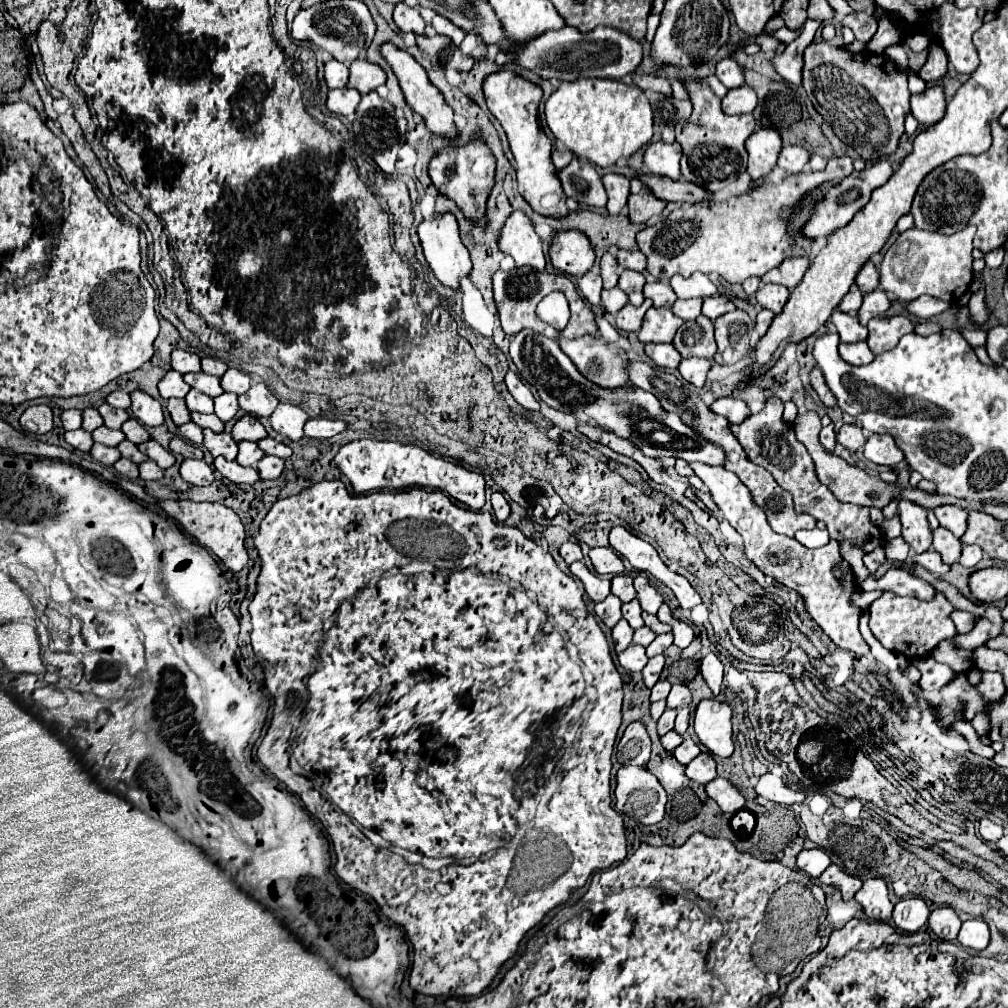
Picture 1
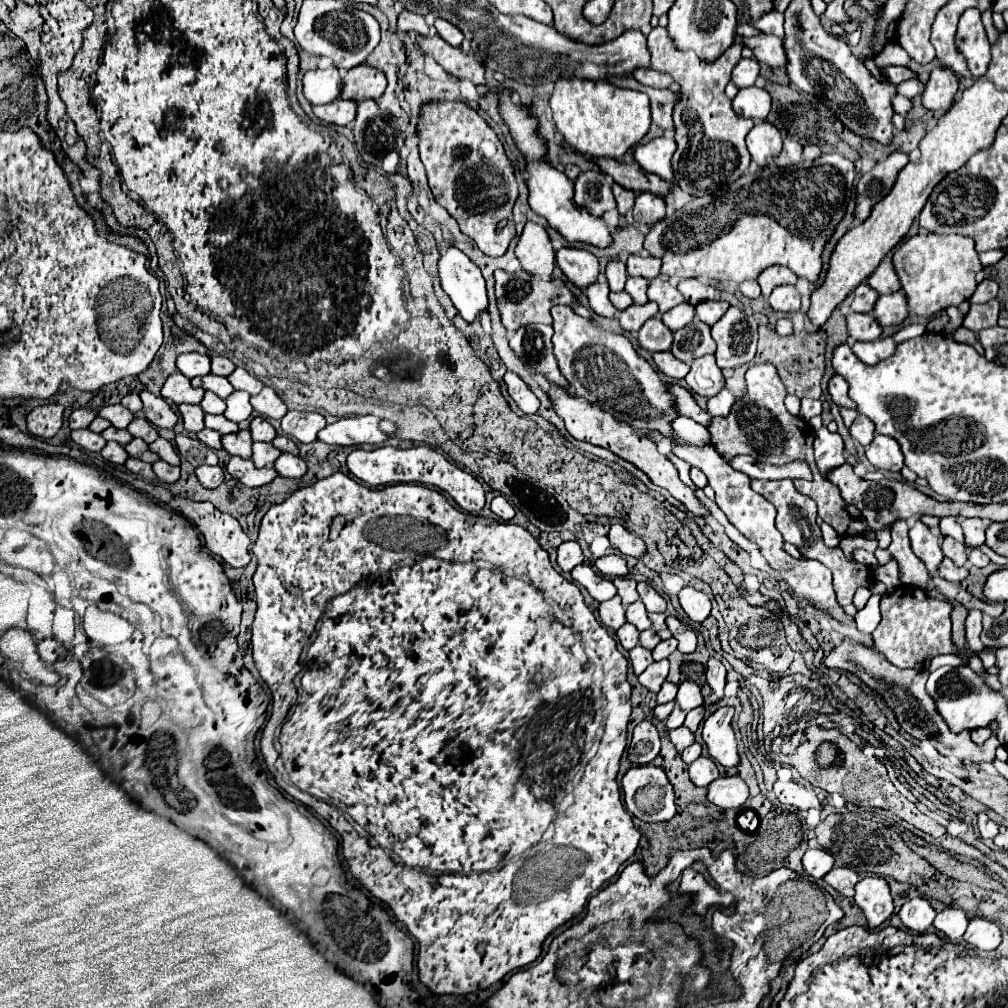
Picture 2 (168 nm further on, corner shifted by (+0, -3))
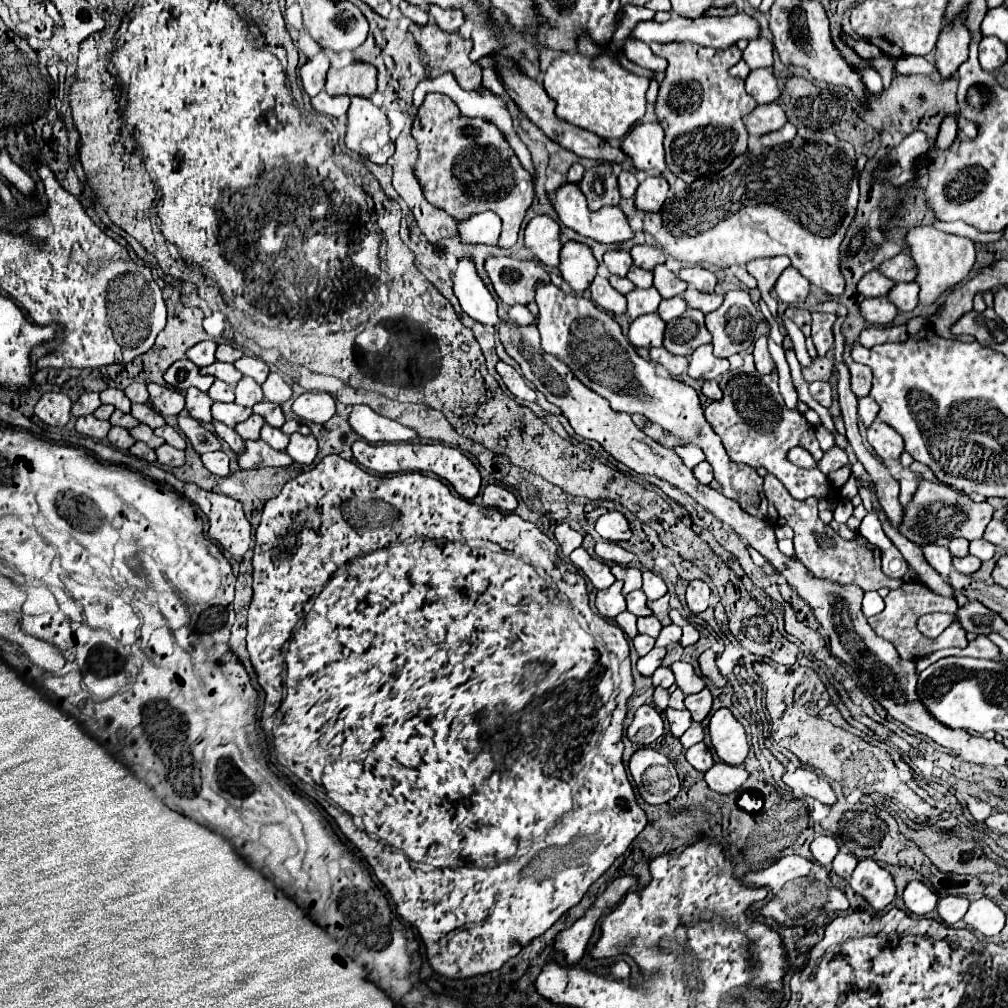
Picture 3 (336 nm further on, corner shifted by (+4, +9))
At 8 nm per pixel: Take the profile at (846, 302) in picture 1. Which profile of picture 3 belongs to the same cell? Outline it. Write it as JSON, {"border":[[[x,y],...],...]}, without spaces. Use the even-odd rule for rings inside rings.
{"border":[[[872,270],[868,272],[860,282],[858,282],[858,292],[864,294],[866,298],[872,298],[872,296],[886,296],[892,286],[896,282],[894,280],[888,280],[884,274],[880,274],[878,270]]]}

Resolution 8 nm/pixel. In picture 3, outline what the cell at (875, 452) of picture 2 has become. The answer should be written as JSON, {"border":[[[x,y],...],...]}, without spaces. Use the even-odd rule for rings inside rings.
{"border":[[[874,420],[874,424],[868,428],[868,442],[882,460],[898,458],[904,452],[902,436],[882,420]]]}

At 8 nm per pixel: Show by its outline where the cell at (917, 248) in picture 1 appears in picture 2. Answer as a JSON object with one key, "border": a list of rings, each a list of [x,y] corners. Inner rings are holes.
{"border":[[[958,234],[910,236],[894,252],[892,262],[900,278],[902,290],[908,296],[910,312],[926,318],[934,316],[936,312],[948,306],[958,306],[960,302],[968,300],[976,290],[976,274],[978,270],[982,270],[978,252],[974,248],[974,240]]]}

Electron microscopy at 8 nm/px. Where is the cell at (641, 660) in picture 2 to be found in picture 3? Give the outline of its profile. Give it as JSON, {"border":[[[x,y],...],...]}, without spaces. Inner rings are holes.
{"border":[[[638,634],[634,638],[634,648],[636,648],[638,656],[644,656],[644,654],[648,654],[654,648],[654,638],[646,636],[646,634]]]}

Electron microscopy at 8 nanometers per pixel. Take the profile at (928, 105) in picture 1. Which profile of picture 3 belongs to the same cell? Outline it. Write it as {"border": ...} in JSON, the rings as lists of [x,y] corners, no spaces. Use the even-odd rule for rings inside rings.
{"border":[[[964,16],[952,20],[952,24],[944,24],[936,42],[936,64],[942,78],[950,78],[958,66],[968,60],[968,44],[970,36],[968,28],[964,28]]]}

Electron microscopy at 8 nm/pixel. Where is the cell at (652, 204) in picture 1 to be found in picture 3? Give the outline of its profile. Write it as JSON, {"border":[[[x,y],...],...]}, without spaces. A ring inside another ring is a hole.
{"border":[[[648,176],[636,192],[636,208],[642,212],[652,212],[662,208],[668,196],[668,182],[664,176]]]}

